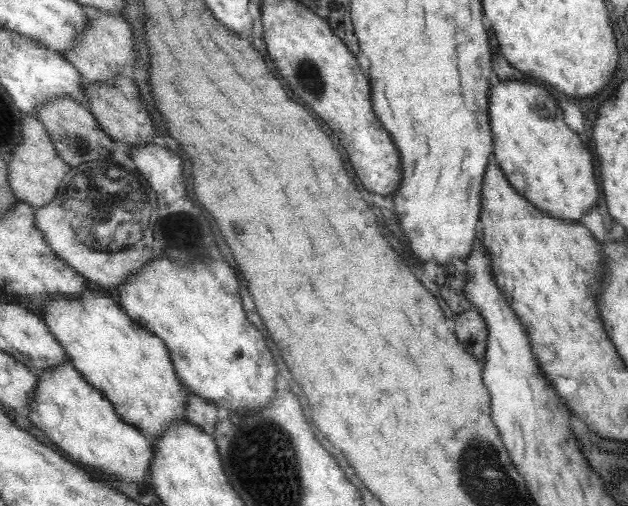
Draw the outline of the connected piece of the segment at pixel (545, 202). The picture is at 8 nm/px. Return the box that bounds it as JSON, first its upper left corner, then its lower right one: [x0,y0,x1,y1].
[488,81,597,221]

